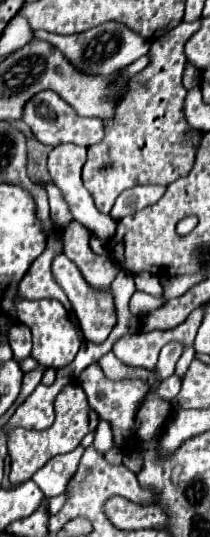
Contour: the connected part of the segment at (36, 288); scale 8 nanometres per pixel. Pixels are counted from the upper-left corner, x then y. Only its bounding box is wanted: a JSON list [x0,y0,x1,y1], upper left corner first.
[18,231,70,309]

